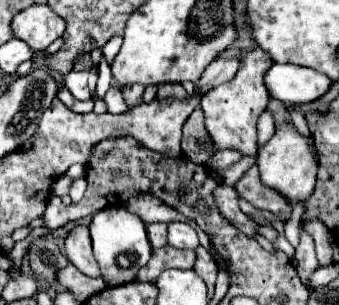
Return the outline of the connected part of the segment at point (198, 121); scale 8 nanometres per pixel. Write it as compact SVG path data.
M194 109L194 113L184 123L184 137L182 137L182 153L198 165L206 165L212 157L214 147L210 145L210 137L204 127L204 113Z

